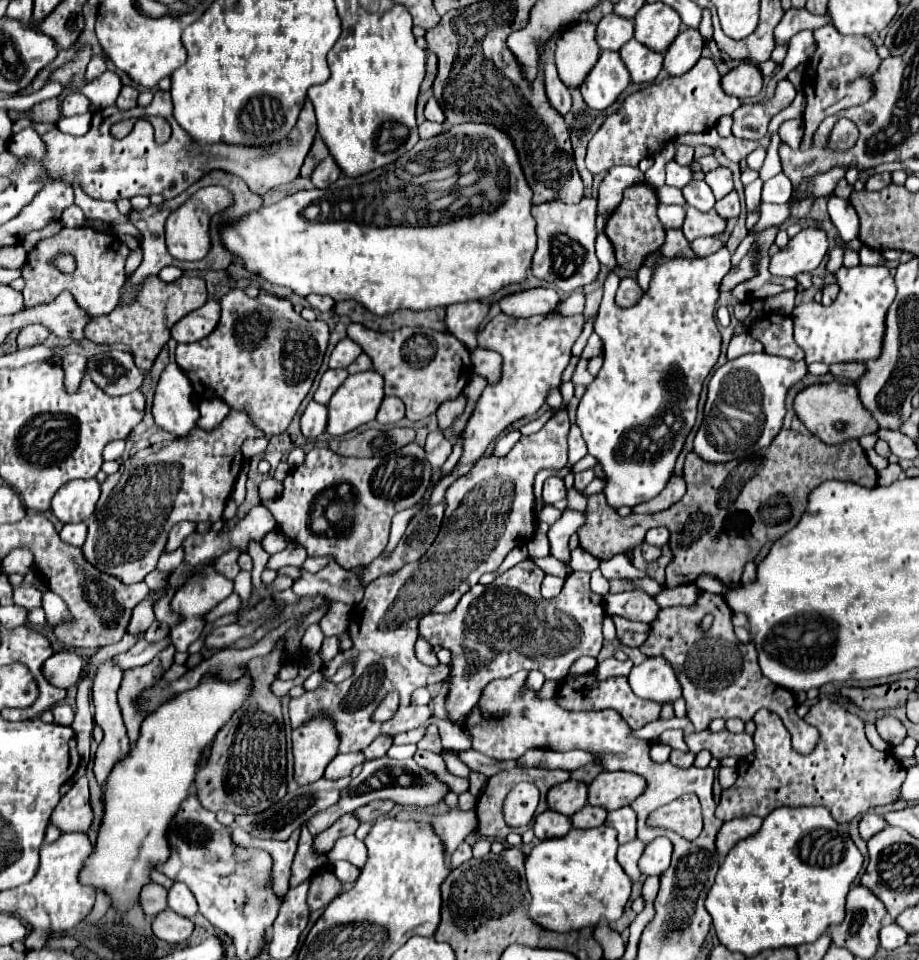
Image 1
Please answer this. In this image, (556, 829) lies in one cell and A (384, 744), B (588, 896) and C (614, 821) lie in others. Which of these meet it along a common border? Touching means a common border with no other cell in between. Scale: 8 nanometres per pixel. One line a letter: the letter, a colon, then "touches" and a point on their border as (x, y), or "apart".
A: apart
B: touches (555, 837)
C: apart

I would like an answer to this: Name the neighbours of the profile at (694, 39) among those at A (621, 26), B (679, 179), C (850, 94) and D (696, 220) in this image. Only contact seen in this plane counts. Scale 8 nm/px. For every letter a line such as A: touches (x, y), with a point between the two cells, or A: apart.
A: apart
B: apart
C: apart
D: apart

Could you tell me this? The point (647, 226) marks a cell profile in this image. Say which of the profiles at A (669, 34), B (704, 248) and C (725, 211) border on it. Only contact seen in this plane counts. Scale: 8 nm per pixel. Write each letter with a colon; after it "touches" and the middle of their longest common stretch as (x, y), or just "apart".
A: apart
B: apart
C: apart

